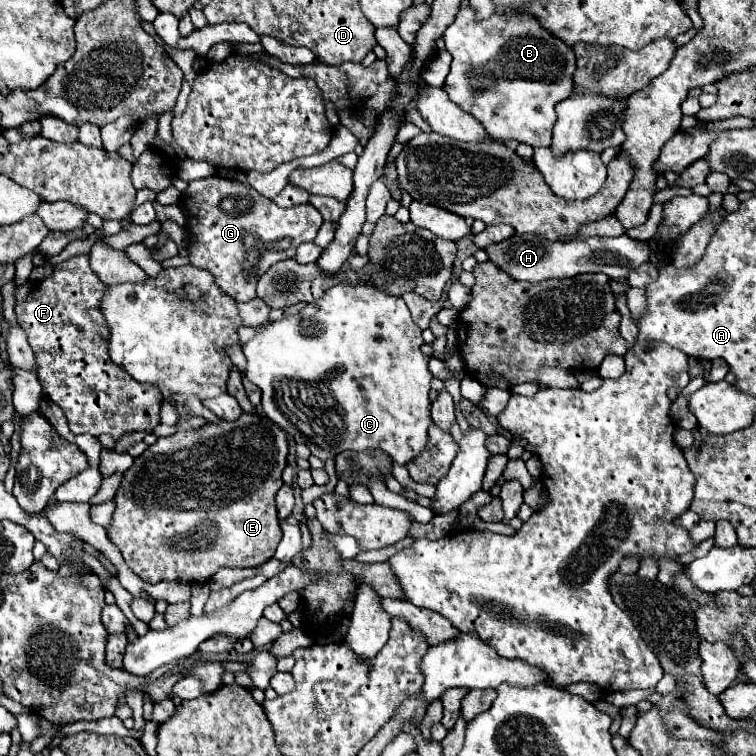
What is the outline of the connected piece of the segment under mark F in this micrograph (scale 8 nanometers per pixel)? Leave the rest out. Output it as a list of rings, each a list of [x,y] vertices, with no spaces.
[[[75,256],[57,264],[49,278],[41,280],[23,302],[17,302],[15,314],[19,326],[27,332],[29,344],[33,348],[37,378],[43,386],[43,396],[63,410],[69,422],[69,430],[73,434],[89,432],[95,438],[99,438],[101,434],[109,434],[113,436],[113,440],[119,440],[123,434],[129,432],[153,430],[161,422],[159,408],[163,398],[157,386],[133,382],[133,378],[129,378],[129,374],[117,368],[117,364],[113,364],[113,360],[109,358],[109,326],[105,322],[105,316],[101,314],[101,298],[105,296],[105,290],[107,286],[89,266],[89,256]]]

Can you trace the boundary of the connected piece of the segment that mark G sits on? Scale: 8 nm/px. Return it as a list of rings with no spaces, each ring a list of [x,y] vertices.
[[[221,176],[189,182],[179,208],[187,220],[191,264],[209,270],[217,286],[237,302],[253,300],[255,282],[261,274],[269,266],[293,258],[299,244],[311,242],[323,224],[321,214],[311,204],[279,208],[253,186]]]

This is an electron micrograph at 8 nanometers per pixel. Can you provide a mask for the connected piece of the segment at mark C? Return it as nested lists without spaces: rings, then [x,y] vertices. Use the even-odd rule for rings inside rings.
[[[341,282],[337,286],[331,286],[329,290],[325,290],[325,294],[317,300],[307,304],[299,314],[295,316],[283,316],[281,320],[275,322],[267,322],[263,326],[257,328],[257,334],[243,344],[243,352],[247,356],[247,368],[245,368],[245,376],[261,388],[263,392],[263,412],[267,418],[271,418],[275,424],[279,424],[289,436],[293,436],[295,442],[305,444],[313,456],[321,458],[323,462],[329,456],[337,456],[337,452],[345,452],[345,450],[367,450],[367,448],[379,448],[383,452],[387,452],[395,462],[399,464],[407,464],[409,460],[413,460],[427,442],[427,428],[431,424],[431,400],[429,400],[429,382],[431,382],[431,372],[427,368],[427,360],[429,356],[421,354],[421,330],[419,326],[411,320],[409,308],[403,302],[403,298],[395,298],[385,294],[383,290],[375,288],[375,286],[365,286],[365,284],[351,284],[351,282]]]

